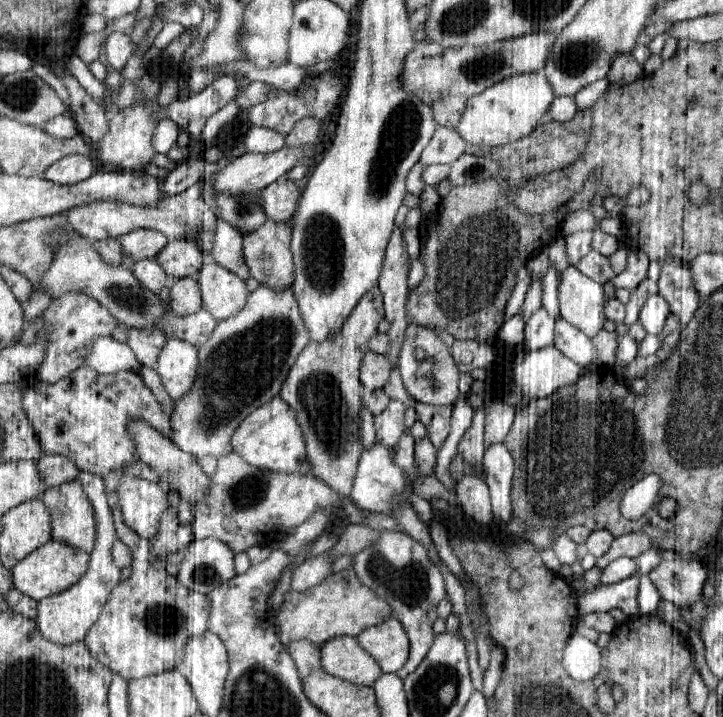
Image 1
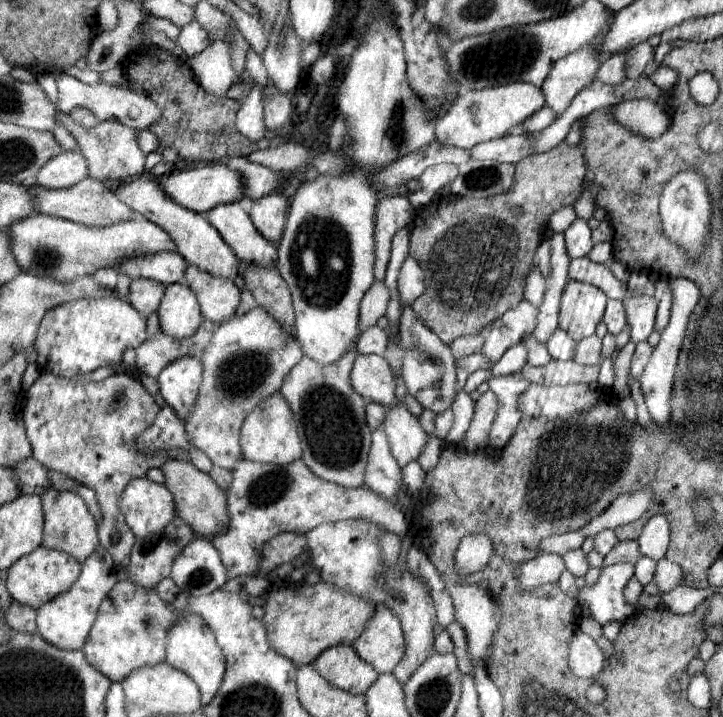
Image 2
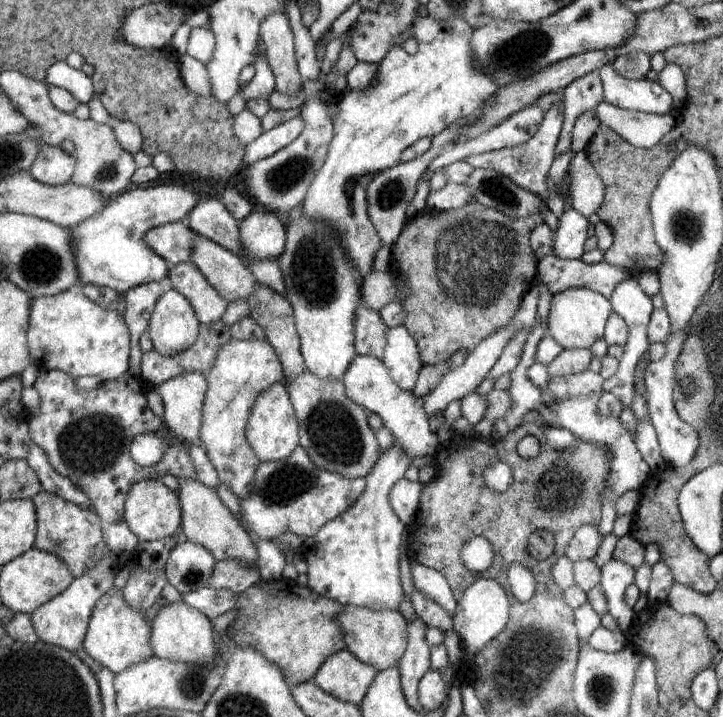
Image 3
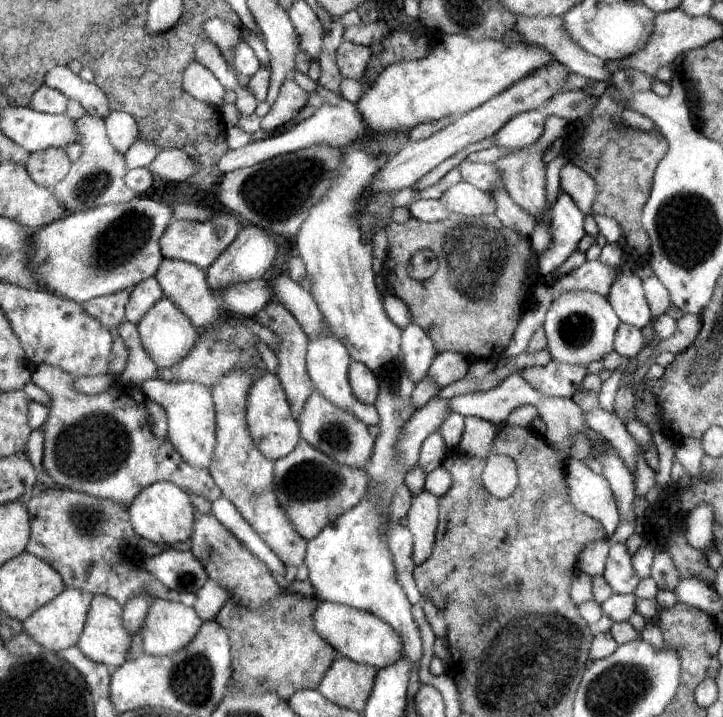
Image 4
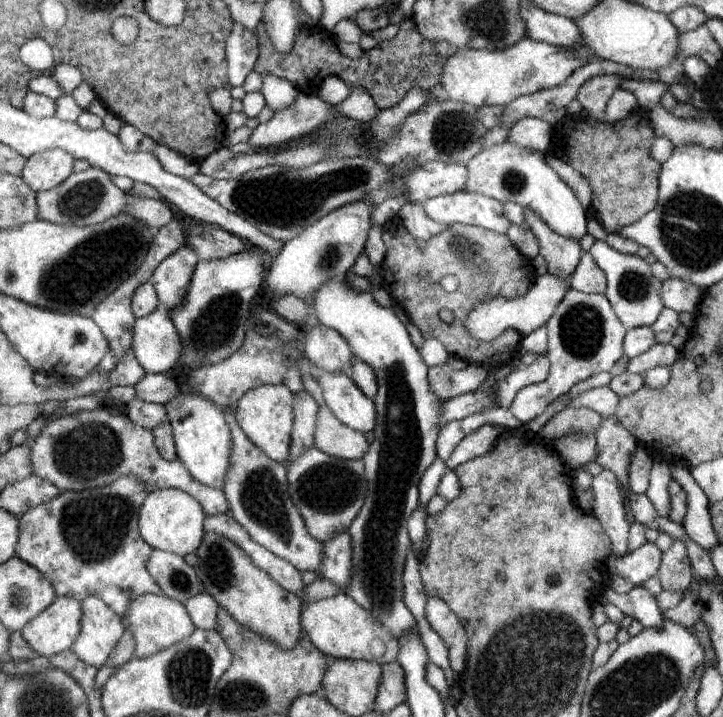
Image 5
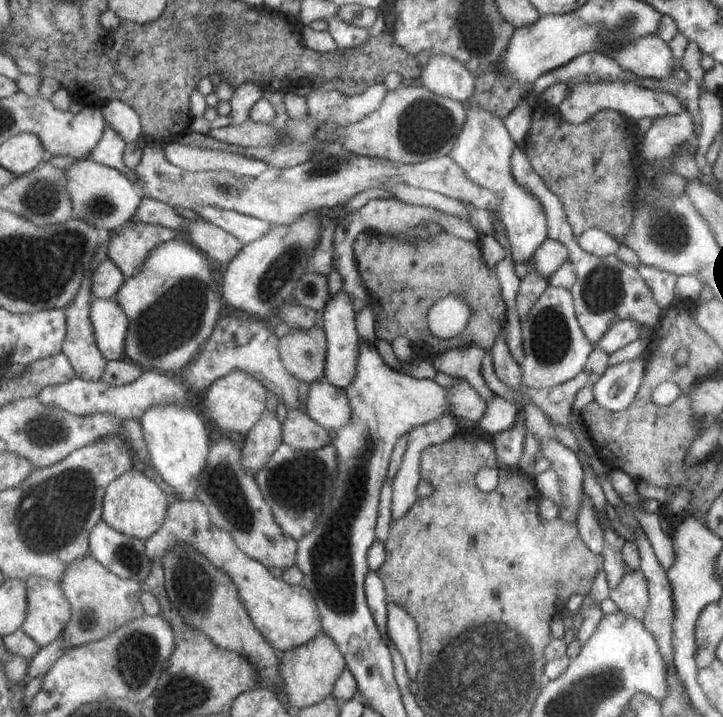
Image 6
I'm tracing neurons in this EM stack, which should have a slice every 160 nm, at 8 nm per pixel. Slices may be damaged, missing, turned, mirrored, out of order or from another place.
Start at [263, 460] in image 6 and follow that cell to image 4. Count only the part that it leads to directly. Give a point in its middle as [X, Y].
[292, 371]

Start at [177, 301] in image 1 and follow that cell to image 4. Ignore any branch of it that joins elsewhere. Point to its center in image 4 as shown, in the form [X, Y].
[168, 336]

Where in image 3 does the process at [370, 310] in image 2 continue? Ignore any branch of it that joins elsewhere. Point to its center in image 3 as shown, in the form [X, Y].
[378, 290]

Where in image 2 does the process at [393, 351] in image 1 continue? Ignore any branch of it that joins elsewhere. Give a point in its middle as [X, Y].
[392, 213]

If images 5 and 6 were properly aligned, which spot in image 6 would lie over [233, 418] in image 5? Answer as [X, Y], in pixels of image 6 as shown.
[193, 403]

